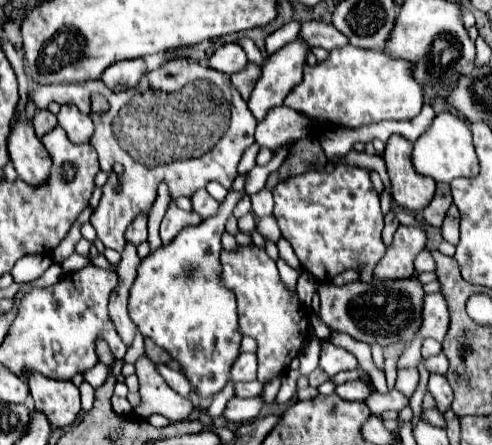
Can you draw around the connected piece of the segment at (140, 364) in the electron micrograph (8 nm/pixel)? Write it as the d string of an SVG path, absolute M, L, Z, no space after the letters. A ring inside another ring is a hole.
M139 357L135 363L135 375L139 377L141 405L135 407L137 417L151 417L153 413L165 415L171 423L187 421L193 413L193 403L175 391L155 371L155 363L147 357Z

